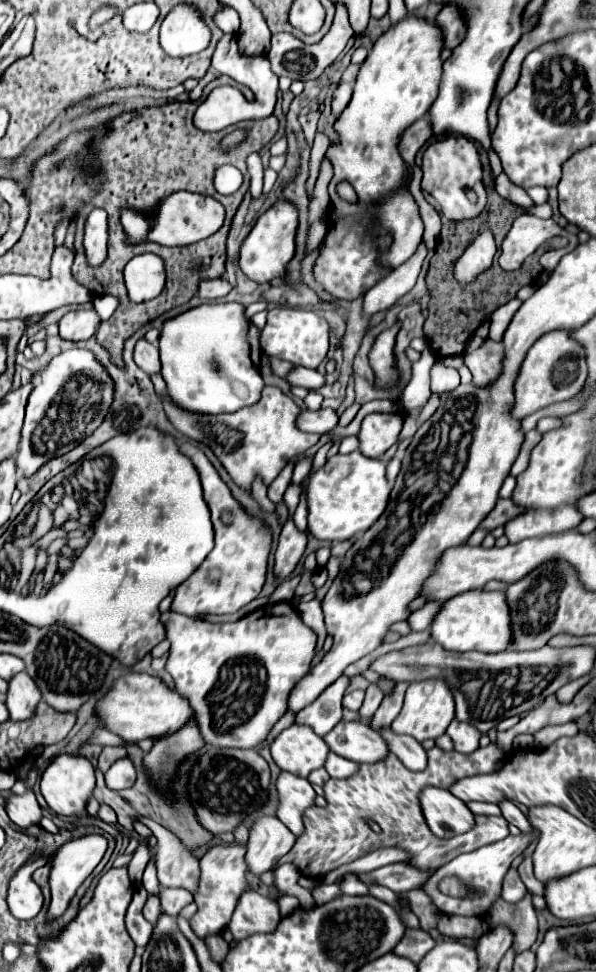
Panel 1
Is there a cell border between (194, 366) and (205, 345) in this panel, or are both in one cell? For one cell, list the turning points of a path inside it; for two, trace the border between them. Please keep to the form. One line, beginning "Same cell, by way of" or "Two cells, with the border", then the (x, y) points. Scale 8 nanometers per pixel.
Same cell, by way of (194, 356)

